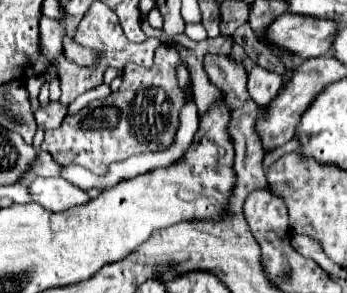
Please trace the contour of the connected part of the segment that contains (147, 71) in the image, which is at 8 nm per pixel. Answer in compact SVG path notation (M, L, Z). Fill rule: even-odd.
M159 46L151 68L125 66L121 88L103 100L93 100L75 116L65 116L59 128L45 130L41 150L47 150L61 166L79 164L99 176L113 162L143 152L165 150L173 142L179 124L177 116L185 102L185 94L175 78L177 64L183 64L177 52L171 46Z

